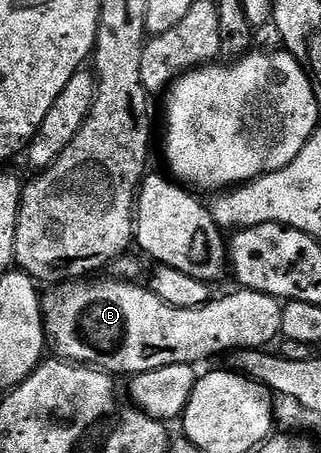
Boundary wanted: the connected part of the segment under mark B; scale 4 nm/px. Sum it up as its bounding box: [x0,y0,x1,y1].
[41,278,283,374]

